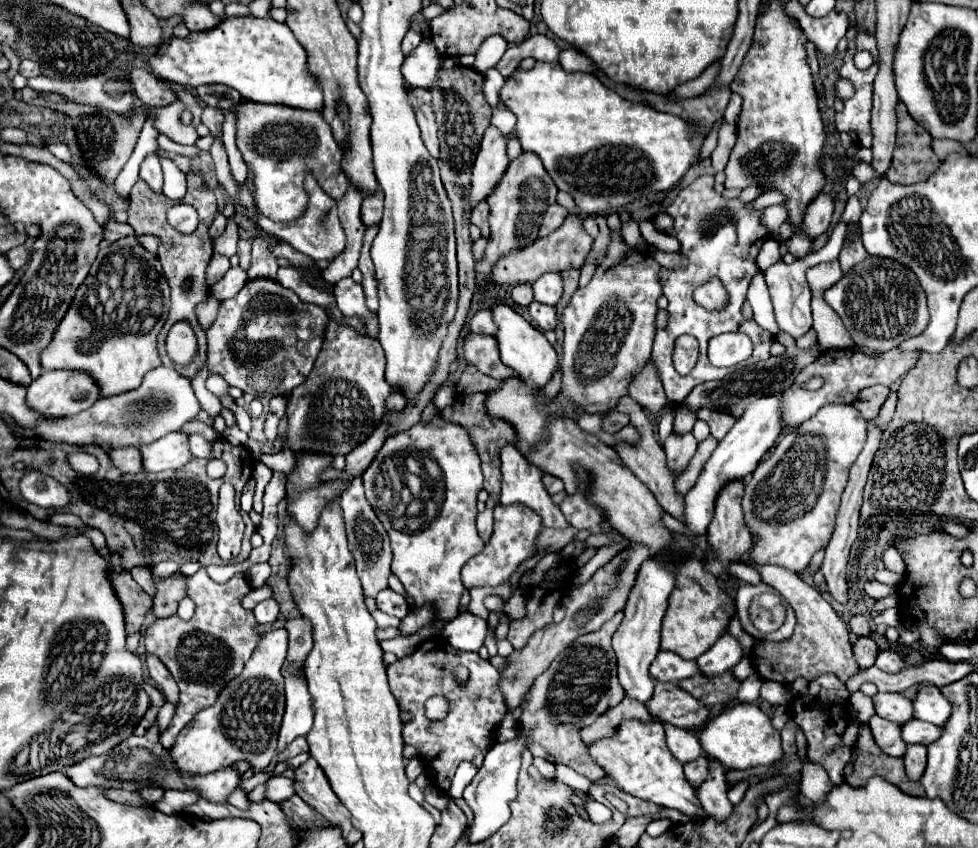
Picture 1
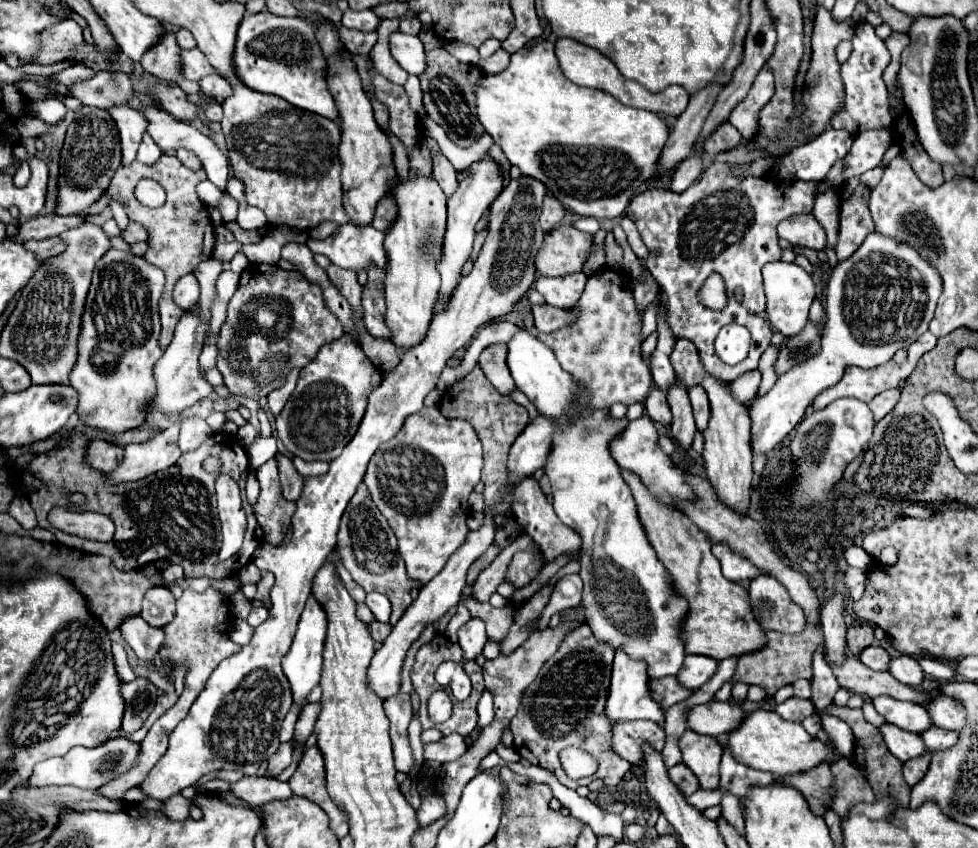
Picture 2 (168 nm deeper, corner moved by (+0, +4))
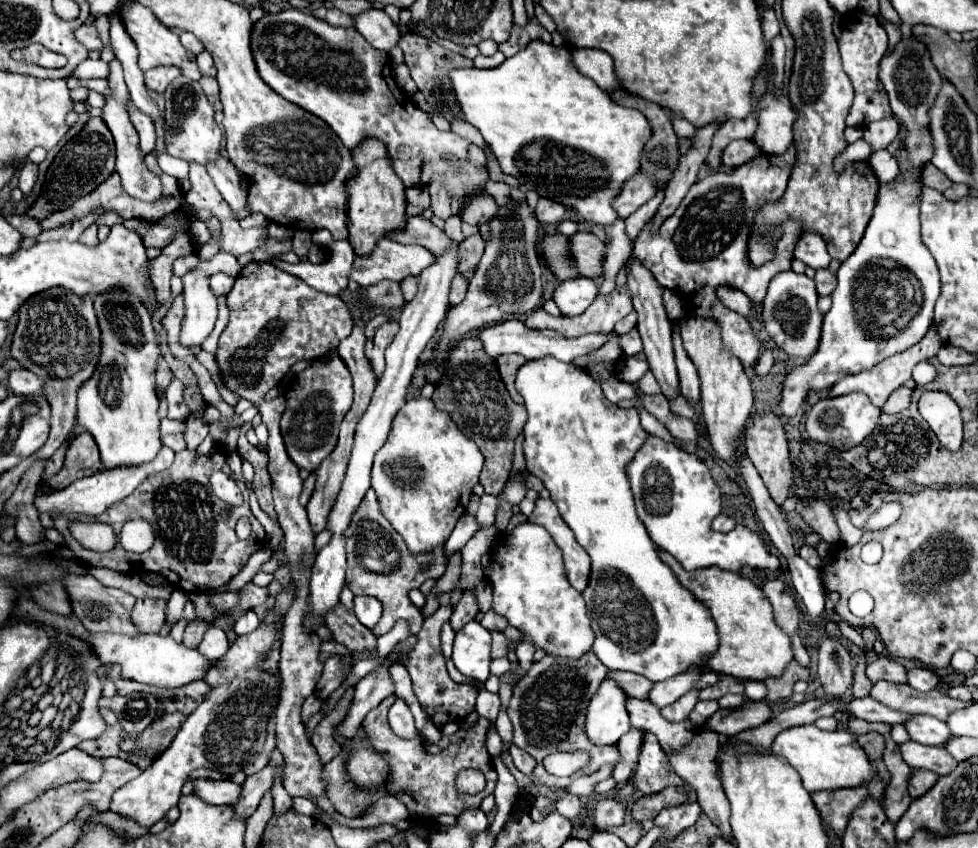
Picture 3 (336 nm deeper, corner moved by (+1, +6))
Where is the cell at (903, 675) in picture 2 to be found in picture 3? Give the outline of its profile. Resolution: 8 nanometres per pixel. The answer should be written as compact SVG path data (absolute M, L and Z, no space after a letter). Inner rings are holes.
M910 668L906 672L906 678L908 678L908 686L920 692L928 692L938 684L938 676L928 668Z

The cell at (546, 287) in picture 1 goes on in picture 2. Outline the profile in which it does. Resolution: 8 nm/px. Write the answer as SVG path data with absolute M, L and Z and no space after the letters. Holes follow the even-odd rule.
M583 272L571 276L559 276L559 278L541 276L535 282L535 290L545 296L549 306L569 310L573 308L573 304L579 302L585 284L587 284L587 276Z

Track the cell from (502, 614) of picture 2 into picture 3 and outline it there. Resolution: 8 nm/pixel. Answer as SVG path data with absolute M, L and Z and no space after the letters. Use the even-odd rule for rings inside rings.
M492 632L492 658L502 658L506 656L506 638L502 632Z

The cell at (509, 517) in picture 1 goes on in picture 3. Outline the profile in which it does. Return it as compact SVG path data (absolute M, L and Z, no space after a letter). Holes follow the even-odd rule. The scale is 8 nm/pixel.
M450 658L447 662L446 662L446 667L448 670L448 673L450 675L450 677L458 683L467 683L467 684L474 684L474 683L479 683L481 684L479 681L474 680L472 678L467 678L466 676L462 675L454 666L454 663L452 661L452 659Z

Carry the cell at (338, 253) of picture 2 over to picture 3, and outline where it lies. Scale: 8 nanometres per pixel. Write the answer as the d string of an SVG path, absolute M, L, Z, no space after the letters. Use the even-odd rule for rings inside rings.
M380 238L374 250L366 256L356 256L352 276L348 280L360 286L404 278L404 274L420 274L428 264L432 264L432 254L422 246L398 244L390 238Z

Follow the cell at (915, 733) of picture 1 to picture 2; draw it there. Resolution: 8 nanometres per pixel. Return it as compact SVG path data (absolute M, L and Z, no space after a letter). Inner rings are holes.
M937 726L929 728L929 730L923 732L921 736L923 736L923 740L925 740L925 746L927 746L931 752L949 750L953 744L957 744L957 732L941 730L941 728L937 728Z

